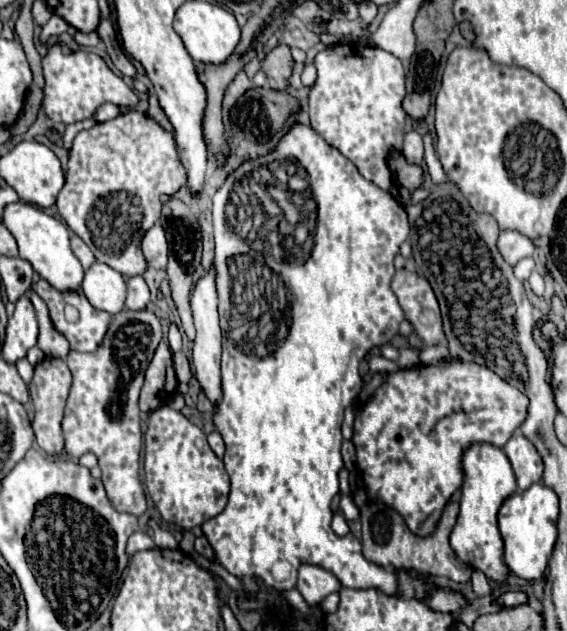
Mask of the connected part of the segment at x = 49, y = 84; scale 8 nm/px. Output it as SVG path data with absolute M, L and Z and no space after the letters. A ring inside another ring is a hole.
M50 46L46 58L42 60L42 68L46 78L42 106L54 122L72 124L84 118L92 118L92 114L102 102L114 102L118 106L136 106L138 102L134 90L128 88L124 80L116 76L106 66L106 62L92 52L78 50L72 54L64 54L60 46Z

